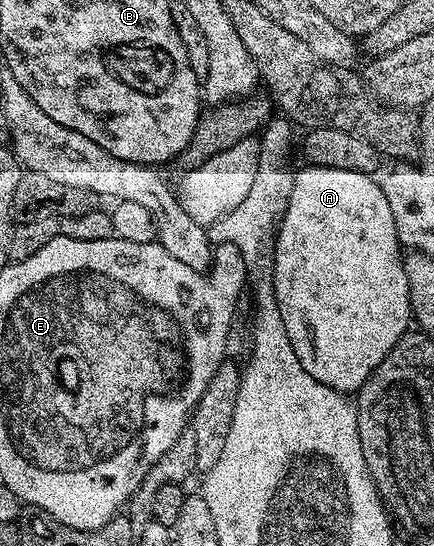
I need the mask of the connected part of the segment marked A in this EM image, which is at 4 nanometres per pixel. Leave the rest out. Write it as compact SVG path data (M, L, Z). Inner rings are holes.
M316 164L306 167L295 172L293 194L289 194L289 206L282 220L277 224L273 271L270 273L269 280L275 283L273 291L277 306L281 310L281 322L285 322L285 334L289 334L289 342L304 370L317 382L335 389L336 392L355 394L371 377L375 367L387 357L389 350L393 350L393 346L397 346L399 339L407 335L409 325L412 323L411 291L409 290L405 252L399 242L397 226L393 220L393 210L389 210L389 202L383 193L382 183L374 175L357 170L326 168Z

